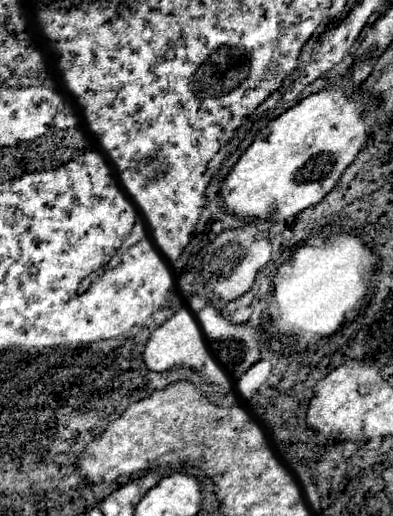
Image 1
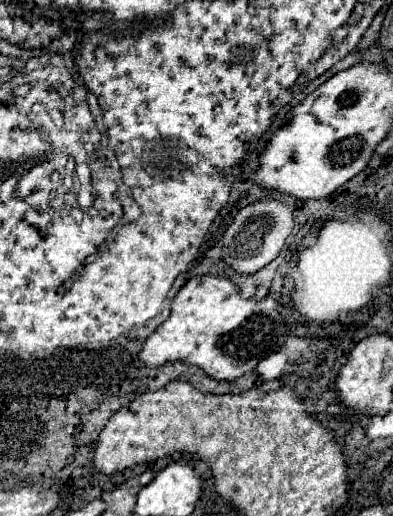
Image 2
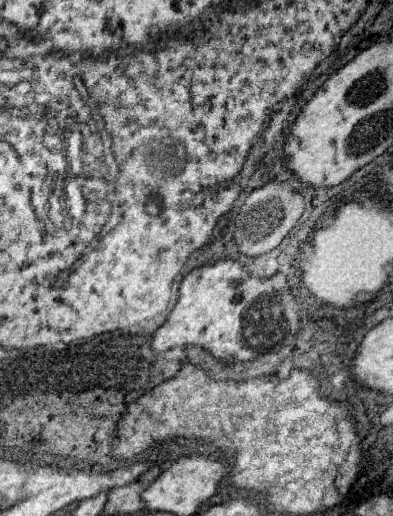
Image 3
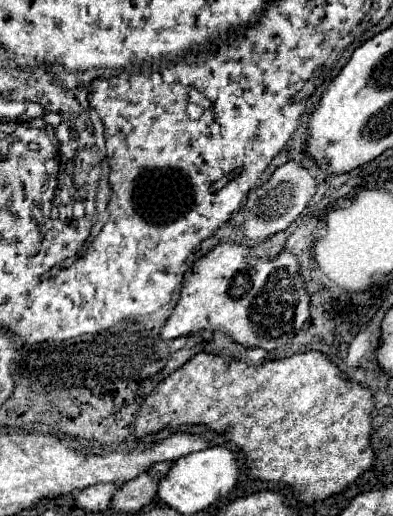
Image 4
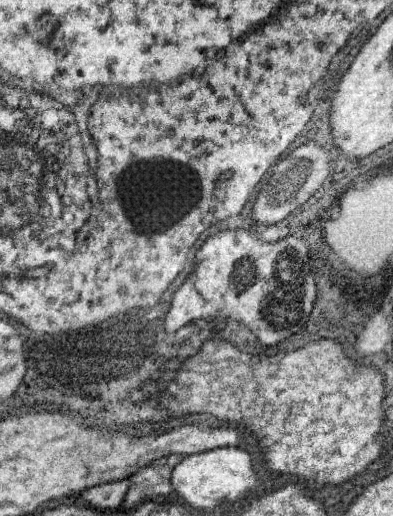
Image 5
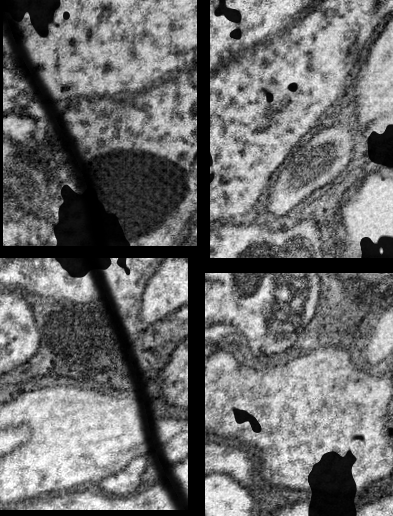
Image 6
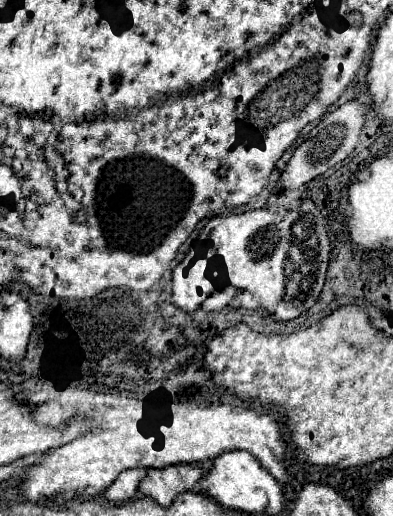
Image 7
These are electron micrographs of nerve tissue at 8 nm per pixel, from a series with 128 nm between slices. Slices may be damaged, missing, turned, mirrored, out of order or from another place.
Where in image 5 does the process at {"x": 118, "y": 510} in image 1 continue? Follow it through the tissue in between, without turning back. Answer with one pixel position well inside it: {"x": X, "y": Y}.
{"x": 154, "y": 481}

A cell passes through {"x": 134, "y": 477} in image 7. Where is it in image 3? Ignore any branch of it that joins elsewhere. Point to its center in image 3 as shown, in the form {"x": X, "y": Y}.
{"x": 87, "y": 514}

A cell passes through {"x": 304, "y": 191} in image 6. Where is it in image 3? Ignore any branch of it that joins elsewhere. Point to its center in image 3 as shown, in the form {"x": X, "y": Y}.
{"x": 270, "y": 214}

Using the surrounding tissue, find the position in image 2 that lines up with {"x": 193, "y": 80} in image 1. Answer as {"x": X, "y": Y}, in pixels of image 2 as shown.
{"x": 202, "y": 75}

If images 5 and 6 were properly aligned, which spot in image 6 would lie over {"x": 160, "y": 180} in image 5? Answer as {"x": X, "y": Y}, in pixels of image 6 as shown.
{"x": 143, "y": 176}

